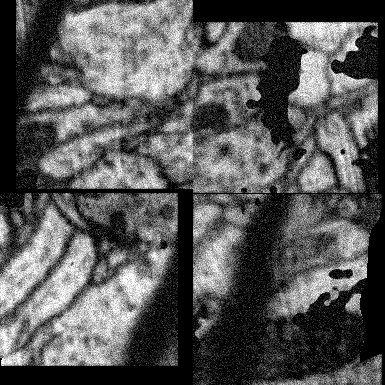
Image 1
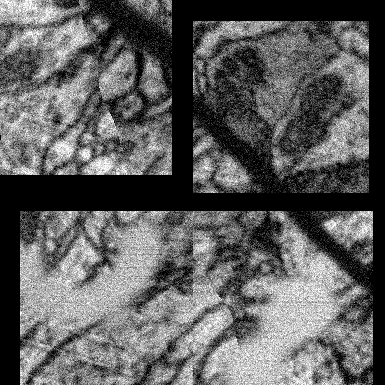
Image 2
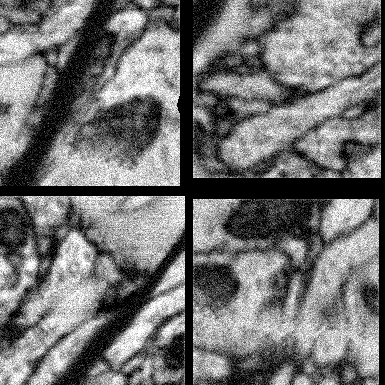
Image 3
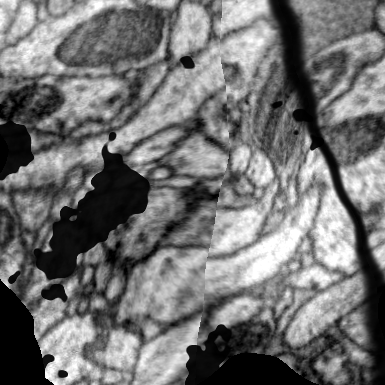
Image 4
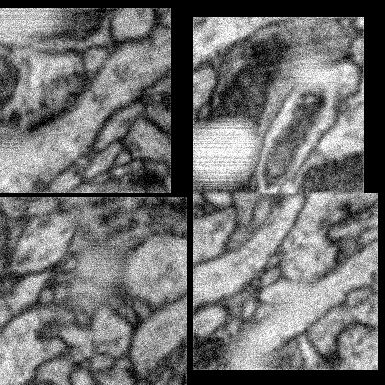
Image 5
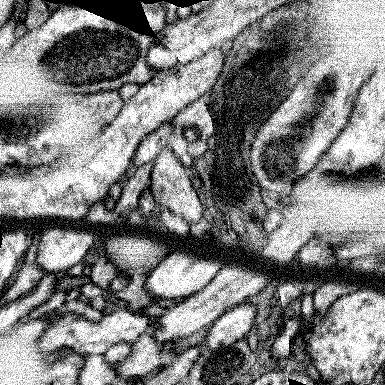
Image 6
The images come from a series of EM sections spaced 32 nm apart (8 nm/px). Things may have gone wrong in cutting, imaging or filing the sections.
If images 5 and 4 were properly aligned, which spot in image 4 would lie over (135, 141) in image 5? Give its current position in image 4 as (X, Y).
(184, 159)

